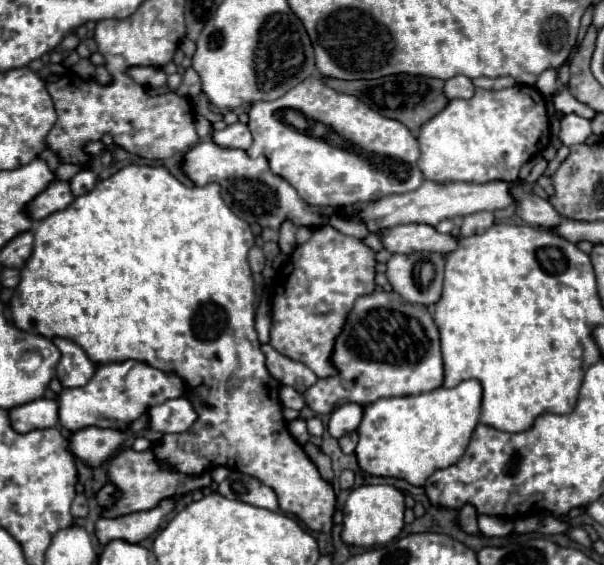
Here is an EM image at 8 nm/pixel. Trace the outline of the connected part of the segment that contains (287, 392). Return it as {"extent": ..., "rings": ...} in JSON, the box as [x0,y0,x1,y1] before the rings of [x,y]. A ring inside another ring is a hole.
{"extent":[279,386,305,410],"rings":[[[283,386],[279,390],[279,400],[281,400],[281,404],[285,408],[293,408],[293,410],[301,410],[305,406],[303,396],[295,388],[291,388],[291,386]]]}

